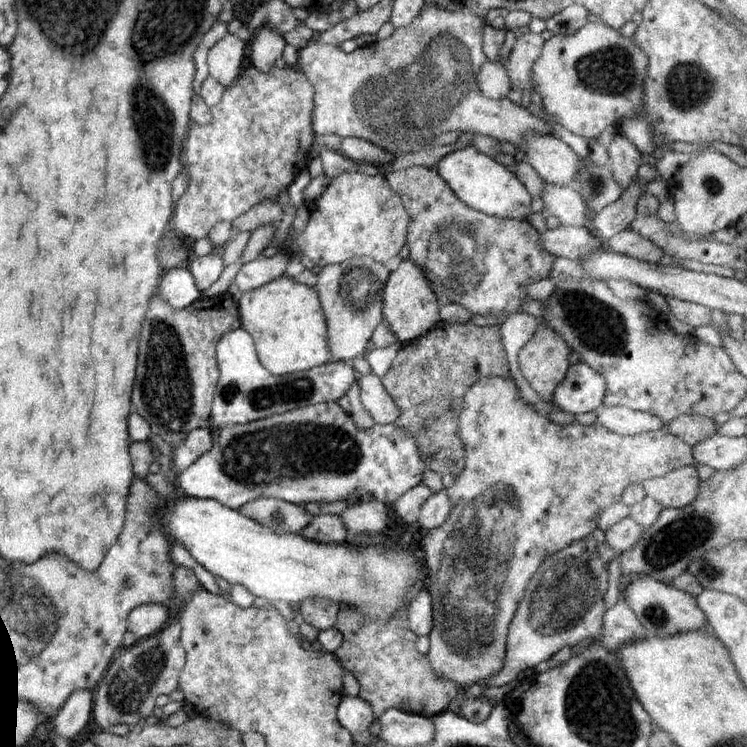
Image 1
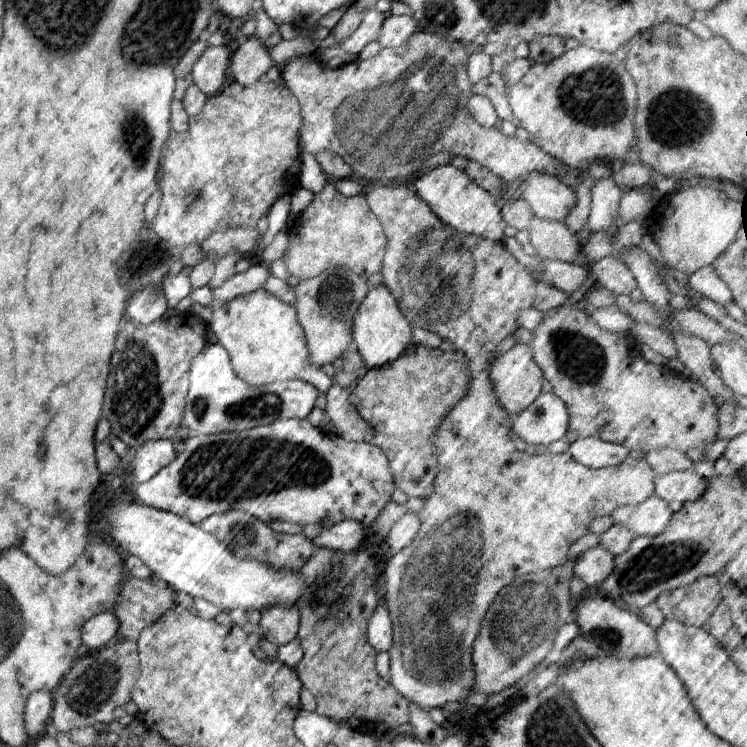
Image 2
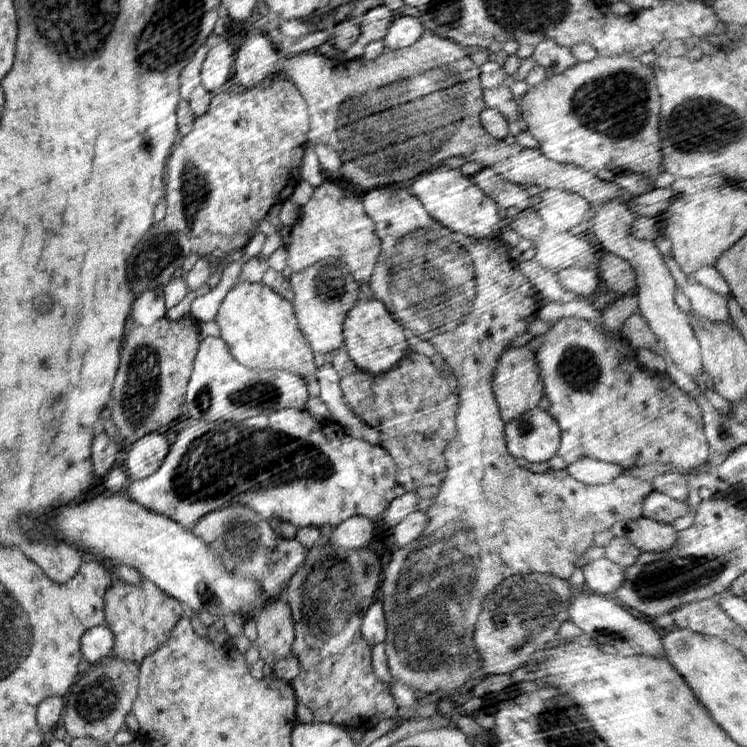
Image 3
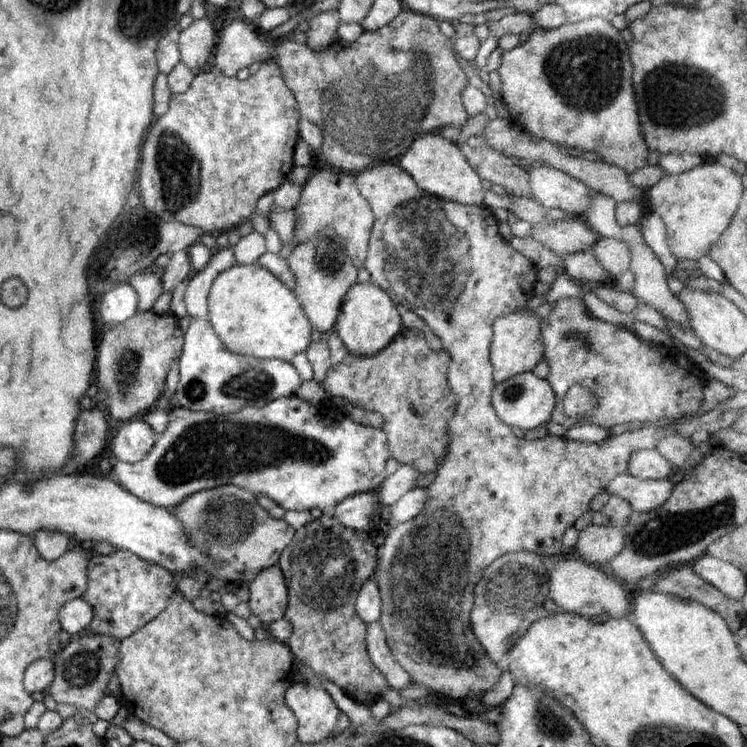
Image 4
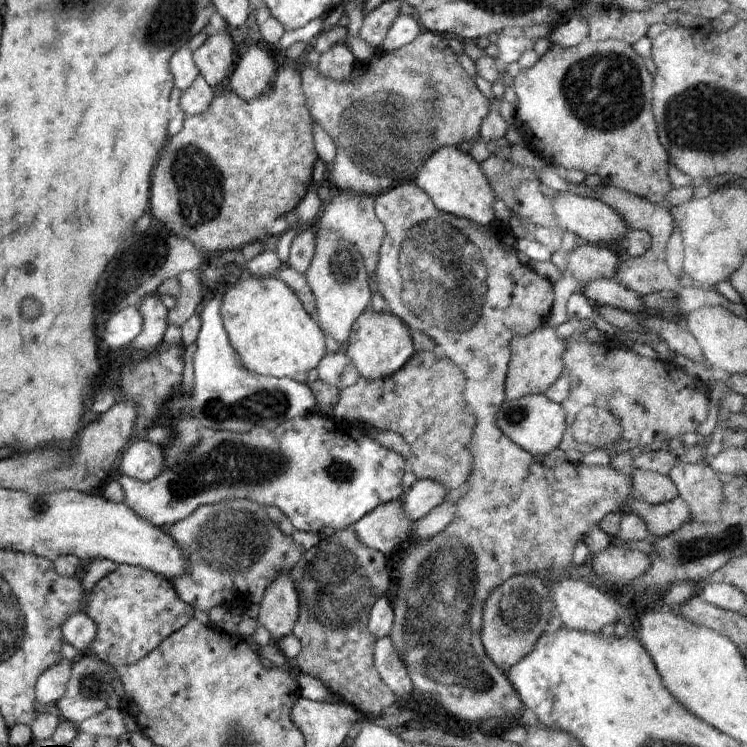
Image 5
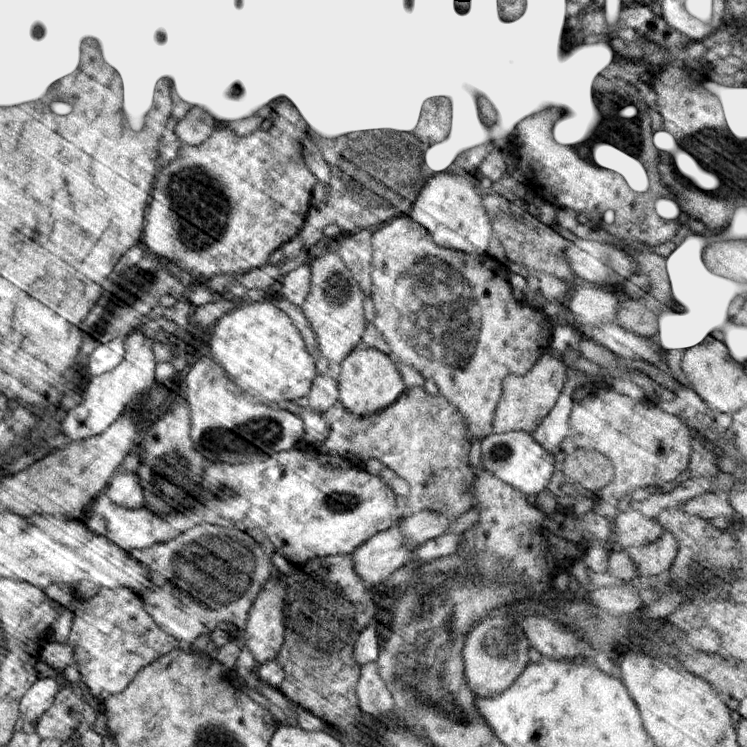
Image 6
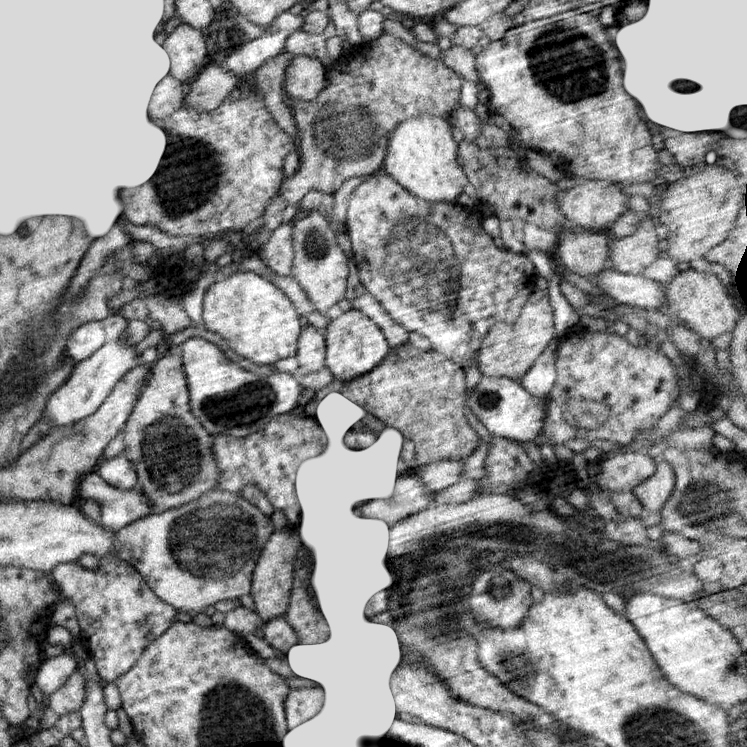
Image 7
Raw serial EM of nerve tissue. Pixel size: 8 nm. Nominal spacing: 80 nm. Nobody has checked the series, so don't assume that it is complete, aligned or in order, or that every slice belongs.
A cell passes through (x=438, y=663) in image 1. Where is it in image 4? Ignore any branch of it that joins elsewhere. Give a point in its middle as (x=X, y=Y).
(x=497, y=495)

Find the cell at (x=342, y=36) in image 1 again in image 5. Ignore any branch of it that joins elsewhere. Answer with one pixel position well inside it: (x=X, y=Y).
(x=375, y=25)

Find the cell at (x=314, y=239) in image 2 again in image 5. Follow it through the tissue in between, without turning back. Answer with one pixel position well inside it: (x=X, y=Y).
(x=353, y=216)

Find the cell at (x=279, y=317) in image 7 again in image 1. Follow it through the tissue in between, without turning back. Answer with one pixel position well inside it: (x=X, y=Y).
(x=289, y=328)

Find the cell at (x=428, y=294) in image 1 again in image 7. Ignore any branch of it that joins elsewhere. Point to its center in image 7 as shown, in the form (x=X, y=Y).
(x=354, y=345)

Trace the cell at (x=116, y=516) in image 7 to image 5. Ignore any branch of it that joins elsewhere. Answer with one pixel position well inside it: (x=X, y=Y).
(x=322, y=472)

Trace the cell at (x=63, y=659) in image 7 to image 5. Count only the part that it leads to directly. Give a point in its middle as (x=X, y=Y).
(x=52, y=684)

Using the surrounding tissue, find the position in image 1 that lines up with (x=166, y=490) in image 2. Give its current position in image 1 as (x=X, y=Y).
(x=200, y=478)

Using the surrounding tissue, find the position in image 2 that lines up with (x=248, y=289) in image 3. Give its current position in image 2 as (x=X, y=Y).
(x=253, y=295)

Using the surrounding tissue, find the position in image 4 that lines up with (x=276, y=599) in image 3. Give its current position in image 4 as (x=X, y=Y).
(x=267, y=569)

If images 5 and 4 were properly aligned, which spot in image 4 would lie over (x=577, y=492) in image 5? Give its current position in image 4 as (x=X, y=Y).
(x=565, y=470)

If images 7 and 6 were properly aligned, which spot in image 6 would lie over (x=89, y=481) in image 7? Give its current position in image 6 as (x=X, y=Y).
(x=93, y=502)

